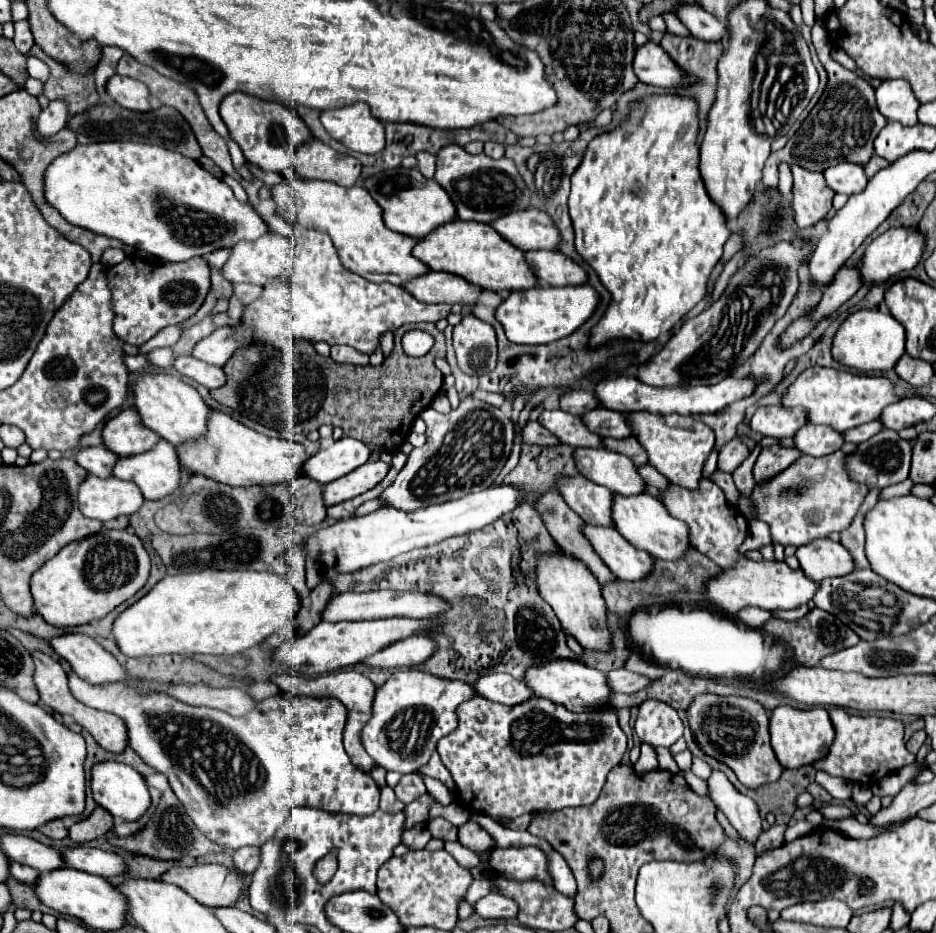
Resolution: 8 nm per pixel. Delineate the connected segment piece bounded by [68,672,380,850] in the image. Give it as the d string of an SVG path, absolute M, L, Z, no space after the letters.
M74 672L68 680L72 694L82 704L112 712L126 720L130 748L136 750L150 768L168 778L170 788L184 804L186 814L192 818L196 828L224 850L262 846L288 820L288 814L296 806L358 816L368 816L378 808L380 788L370 774L352 766L352 760L342 746L346 710L336 698L312 698L280 692L262 700L252 714L236 718L220 710L188 706L164 694L136 694L122 684L92 686L80 680Z

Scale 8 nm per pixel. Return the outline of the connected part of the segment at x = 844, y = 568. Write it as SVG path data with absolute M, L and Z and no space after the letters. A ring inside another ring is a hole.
M816 538L816 542L798 546L796 558L804 574L816 582L832 576L846 576L854 570L850 552L830 538Z

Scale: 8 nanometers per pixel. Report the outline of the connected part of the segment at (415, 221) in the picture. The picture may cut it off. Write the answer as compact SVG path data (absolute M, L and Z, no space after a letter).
M416 168L384 170L380 174L364 178L362 184L372 194L372 198L380 204L384 214L384 226L400 234L406 234L412 238L424 238L436 226L454 220L454 204L444 192L444 188L438 182L424 178Z

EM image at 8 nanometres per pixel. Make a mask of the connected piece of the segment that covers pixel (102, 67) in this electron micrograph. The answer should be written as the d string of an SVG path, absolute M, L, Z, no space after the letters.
M107 46L102 49L102 60L100 60L95 72L95 84L98 93L105 91L105 85L110 77L116 73L118 61L124 52L115 46Z

